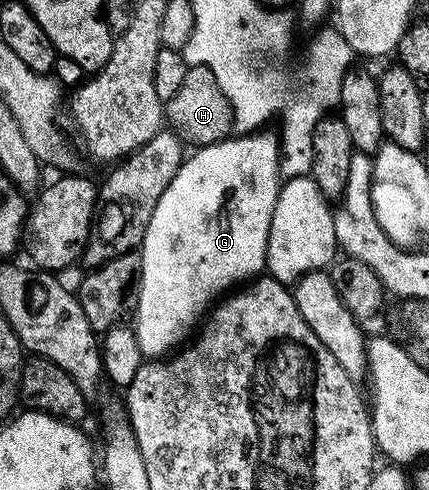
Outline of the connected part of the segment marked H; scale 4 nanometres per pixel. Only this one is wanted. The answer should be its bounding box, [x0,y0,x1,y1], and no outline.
[164,67,233,149]

